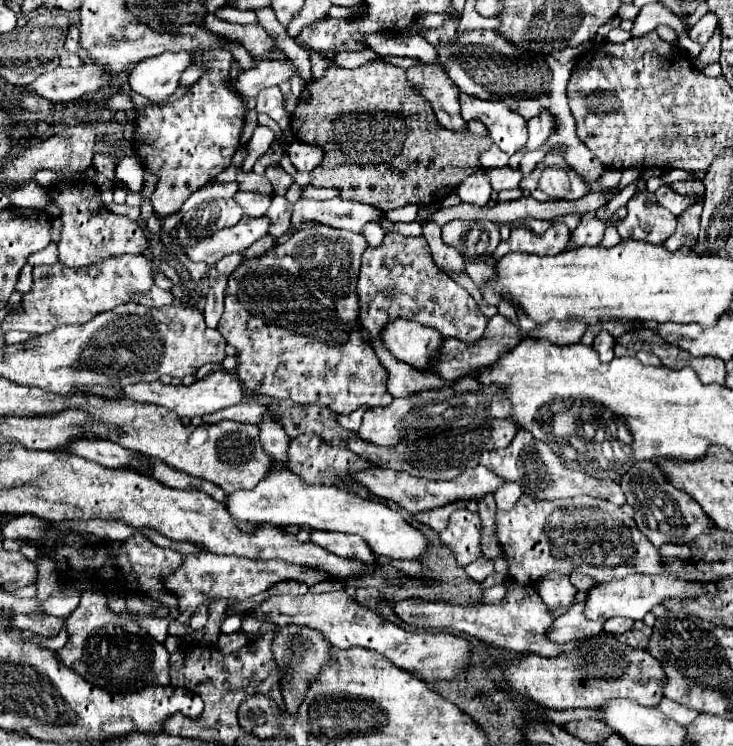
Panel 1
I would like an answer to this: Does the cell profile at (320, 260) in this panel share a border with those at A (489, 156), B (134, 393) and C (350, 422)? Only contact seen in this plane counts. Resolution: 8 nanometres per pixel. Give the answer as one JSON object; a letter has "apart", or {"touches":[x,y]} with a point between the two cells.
{"A":"apart","B":{"touches":[238,379]},"C":{"touches":[352,412]}}

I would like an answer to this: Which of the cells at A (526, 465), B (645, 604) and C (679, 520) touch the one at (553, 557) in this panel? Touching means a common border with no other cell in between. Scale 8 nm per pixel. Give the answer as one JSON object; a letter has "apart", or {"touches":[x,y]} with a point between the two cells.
{"A":{"touches":[543,499]},"B":{"touches":[613,577]},"C":{"touches":[644,533]}}

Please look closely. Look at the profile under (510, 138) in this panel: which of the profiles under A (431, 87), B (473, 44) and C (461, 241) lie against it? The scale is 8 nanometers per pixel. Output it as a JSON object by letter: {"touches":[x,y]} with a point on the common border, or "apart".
{"A":{"touches":[460,110]},"B":{"touches":[487,100]},"C":"apart"}

